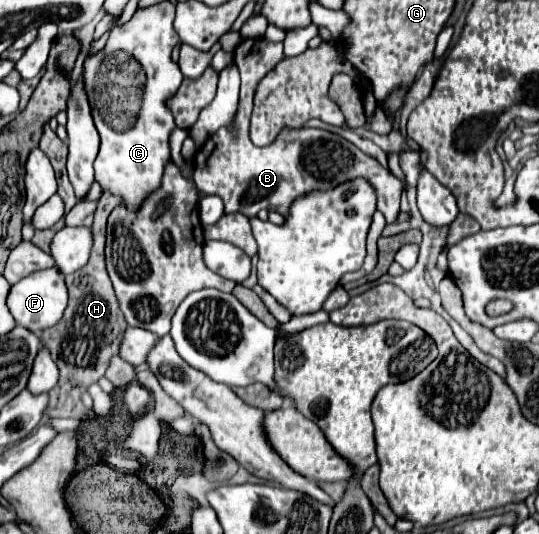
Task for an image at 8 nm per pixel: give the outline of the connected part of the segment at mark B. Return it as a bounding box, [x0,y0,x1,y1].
[194,39,404,257]

